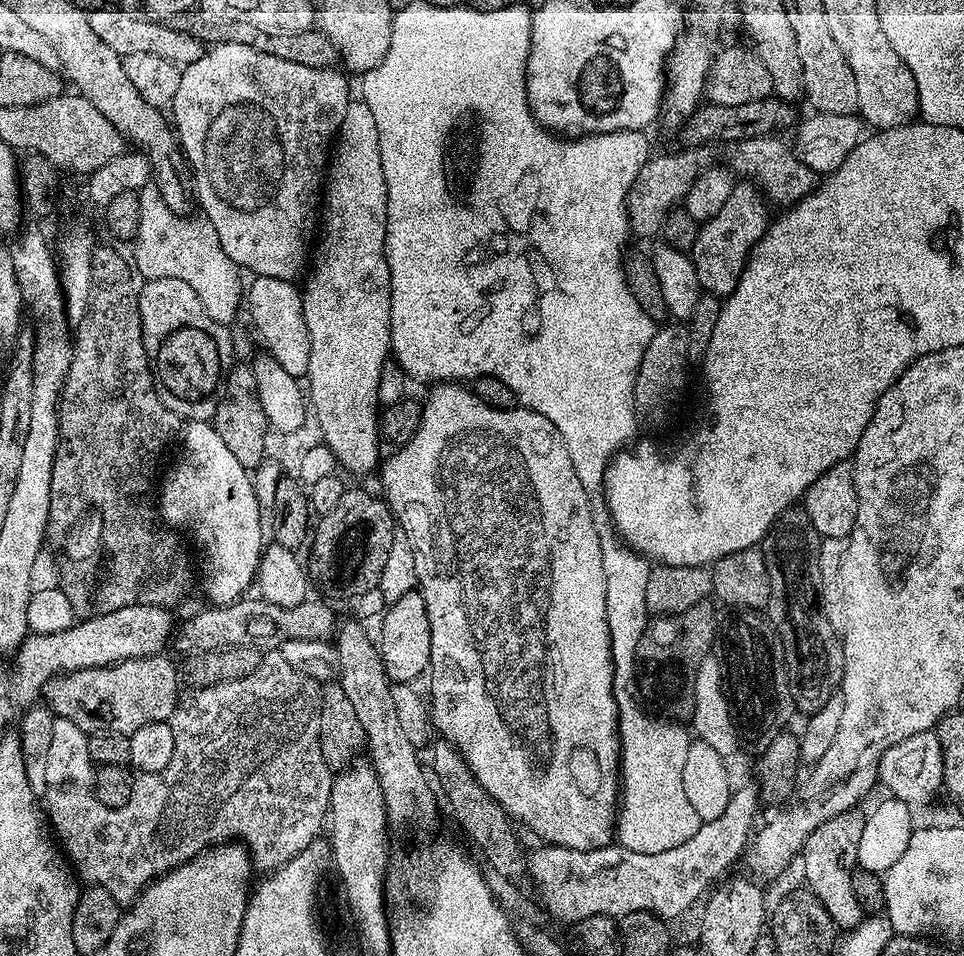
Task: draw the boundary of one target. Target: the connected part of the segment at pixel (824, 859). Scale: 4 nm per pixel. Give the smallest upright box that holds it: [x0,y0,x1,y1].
[804,808,867,930]

